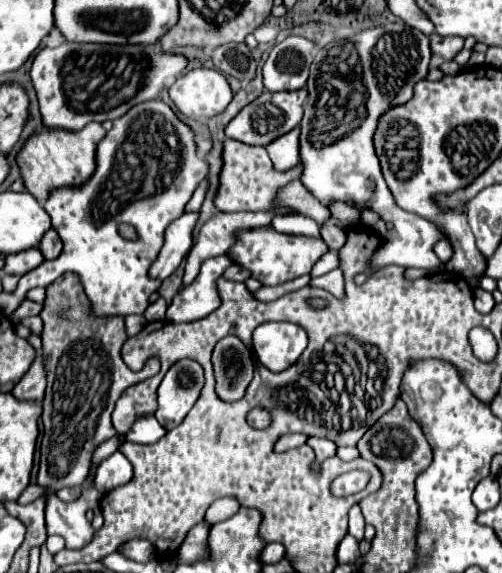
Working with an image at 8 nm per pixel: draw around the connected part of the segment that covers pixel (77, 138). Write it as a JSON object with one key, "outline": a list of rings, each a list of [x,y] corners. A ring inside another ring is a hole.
{"outline":[[[90,122],[86,130],[78,130],[76,134],[68,130],[44,130],[42,126],[36,128],[36,132],[24,142],[16,156],[26,190],[42,204],[52,188],[84,184],[94,172],[96,144],[104,138],[104,134],[106,130],[96,122]]]}

